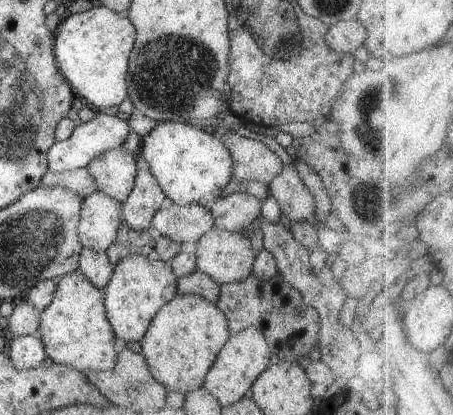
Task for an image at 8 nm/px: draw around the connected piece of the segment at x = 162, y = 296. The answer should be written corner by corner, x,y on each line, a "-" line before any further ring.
132,253
122,260
119,260
114,267
111,279
102,289
104,293
104,306
106,318
112,327
112,332
118,340
124,342
140,342
148,330
150,321
156,313
177,295
177,276
170,265
158,259
150,261
147,256

